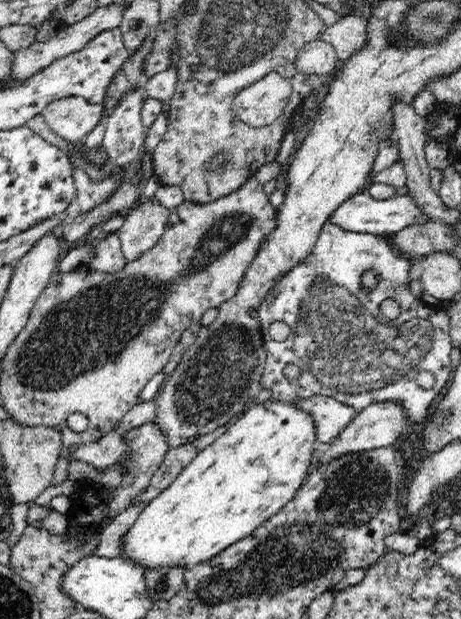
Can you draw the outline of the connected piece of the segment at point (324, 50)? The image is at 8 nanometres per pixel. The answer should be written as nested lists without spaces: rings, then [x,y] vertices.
[[[322,39],[312,40],[296,53],[295,68],[300,73],[314,73],[322,78],[338,67],[334,46]]]

